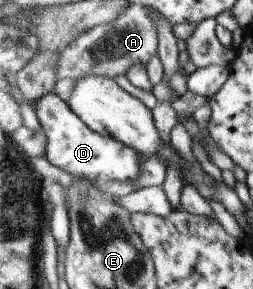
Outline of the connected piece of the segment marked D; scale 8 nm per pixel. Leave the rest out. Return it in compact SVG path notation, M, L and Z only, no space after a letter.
M49 92L41 97L33 106L41 126L48 134L46 158L55 166L70 173L73 177L89 179L93 184L107 184L107 181L119 180L129 182L135 180L141 172L140 164L144 158L121 141L106 137L97 131L91 130L84 119L72 109L67 100Z

